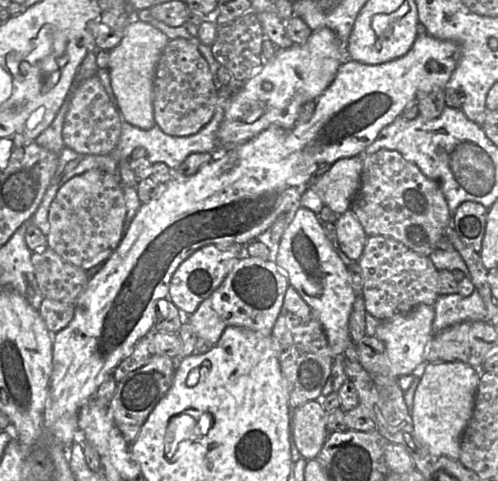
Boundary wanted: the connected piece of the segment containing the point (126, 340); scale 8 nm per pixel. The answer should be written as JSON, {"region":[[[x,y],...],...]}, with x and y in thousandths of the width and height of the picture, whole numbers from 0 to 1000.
{"region":[[[859,71],[841,73],[811,116],[757,135],[703,125],[685,133],[669,170],[637,204],[627,245],[574,270],[542,262],[510,287],[450,312],[380,370],[347,370],[323,391],[313,412],[285,424],[257,482],[203,561],[179,580],[153,628],[151,653],[139,676],[106,696],[106,771],[98,823],[88,854],[88,888],[131,929],[169,919],[157,909],[161,848],[189,821],[269,719],[309,688],[315,628],[341,622],[341,588],[359,553],[390,524],[418,509],[486,509],[516,499],[560,451],[592,447],[602,414],[639,370],[681,331],[725,324],[761,274],[811,231],[841,189],[892,185],[916,141],[922,104],[908,85],[884,83]]]}

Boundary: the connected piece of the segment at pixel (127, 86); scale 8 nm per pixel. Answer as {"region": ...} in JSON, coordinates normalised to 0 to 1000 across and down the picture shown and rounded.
{"region":[[[275,31],[255,50],[237,96],[219,106],[223,177],[233,204],[233,222],[247,252],[285,270],[307,266],[307,170],[323,112],[339,81],[315,58],[279,44]]]}

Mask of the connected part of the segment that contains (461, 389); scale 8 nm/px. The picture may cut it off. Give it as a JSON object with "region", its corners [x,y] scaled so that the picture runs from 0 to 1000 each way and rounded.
{"region":[[[926,751],[861,755],[831,821],[827,875],[837,913],[869,948],[922,956],[926,913],[952,850],[962,796],[956,769]]]}

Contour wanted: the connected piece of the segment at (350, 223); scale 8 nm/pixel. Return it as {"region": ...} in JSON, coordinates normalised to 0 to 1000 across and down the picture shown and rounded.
{"region":[[[703,439],[677,451],[673,462],[681,518],[709,545],[729,526],[737,489],[717,453]]]}

